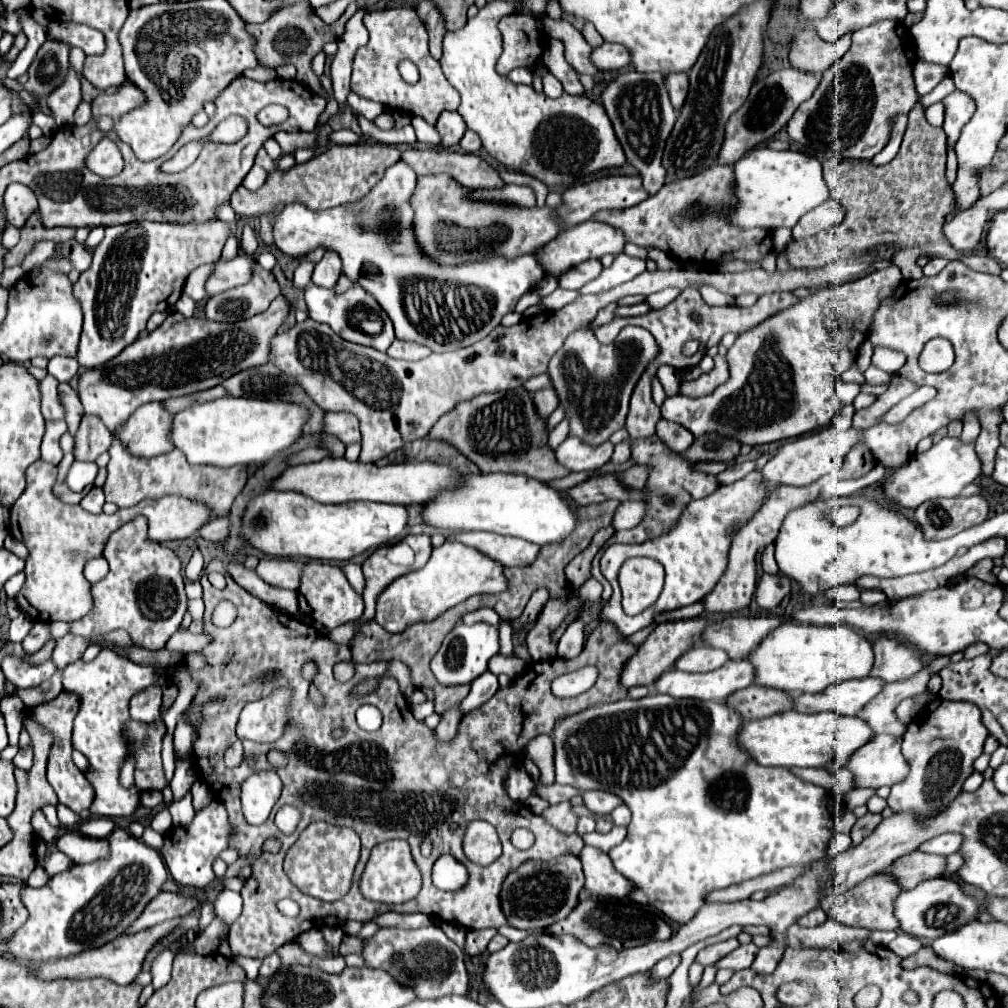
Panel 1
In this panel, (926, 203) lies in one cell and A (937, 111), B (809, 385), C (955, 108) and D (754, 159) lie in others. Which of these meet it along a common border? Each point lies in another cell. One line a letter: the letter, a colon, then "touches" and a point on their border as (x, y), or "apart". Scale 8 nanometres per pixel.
A: touches (928, 121)
B: touches (899, 268)
C: touches (945, 136)
D: touches (829, 188)

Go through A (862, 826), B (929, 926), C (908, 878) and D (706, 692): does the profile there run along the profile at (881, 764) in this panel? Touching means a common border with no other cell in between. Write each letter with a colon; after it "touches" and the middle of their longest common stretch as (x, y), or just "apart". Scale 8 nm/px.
A: apart
B: apart
C: apart
D: apart

